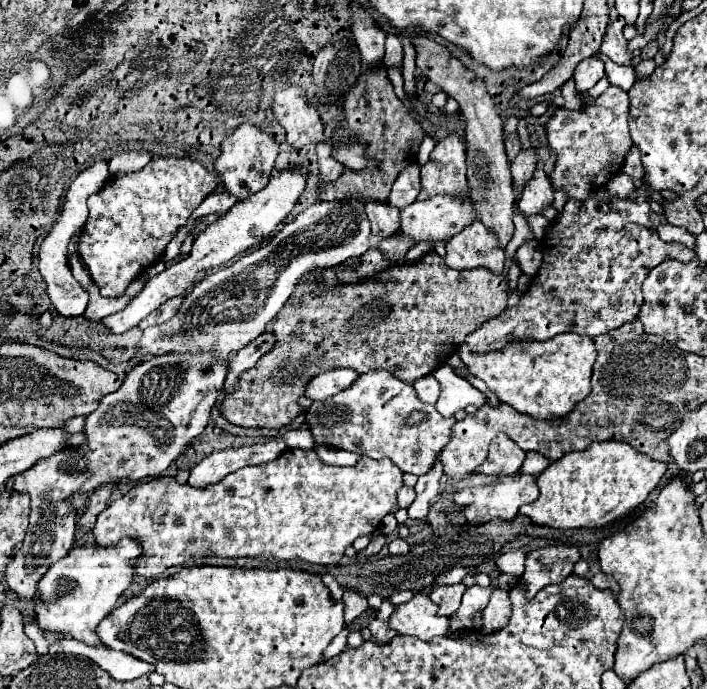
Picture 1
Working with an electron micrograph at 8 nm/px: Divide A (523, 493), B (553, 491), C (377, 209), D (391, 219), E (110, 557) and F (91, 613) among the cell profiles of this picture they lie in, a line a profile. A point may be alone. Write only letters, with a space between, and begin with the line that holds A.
A
B
C D
E F

